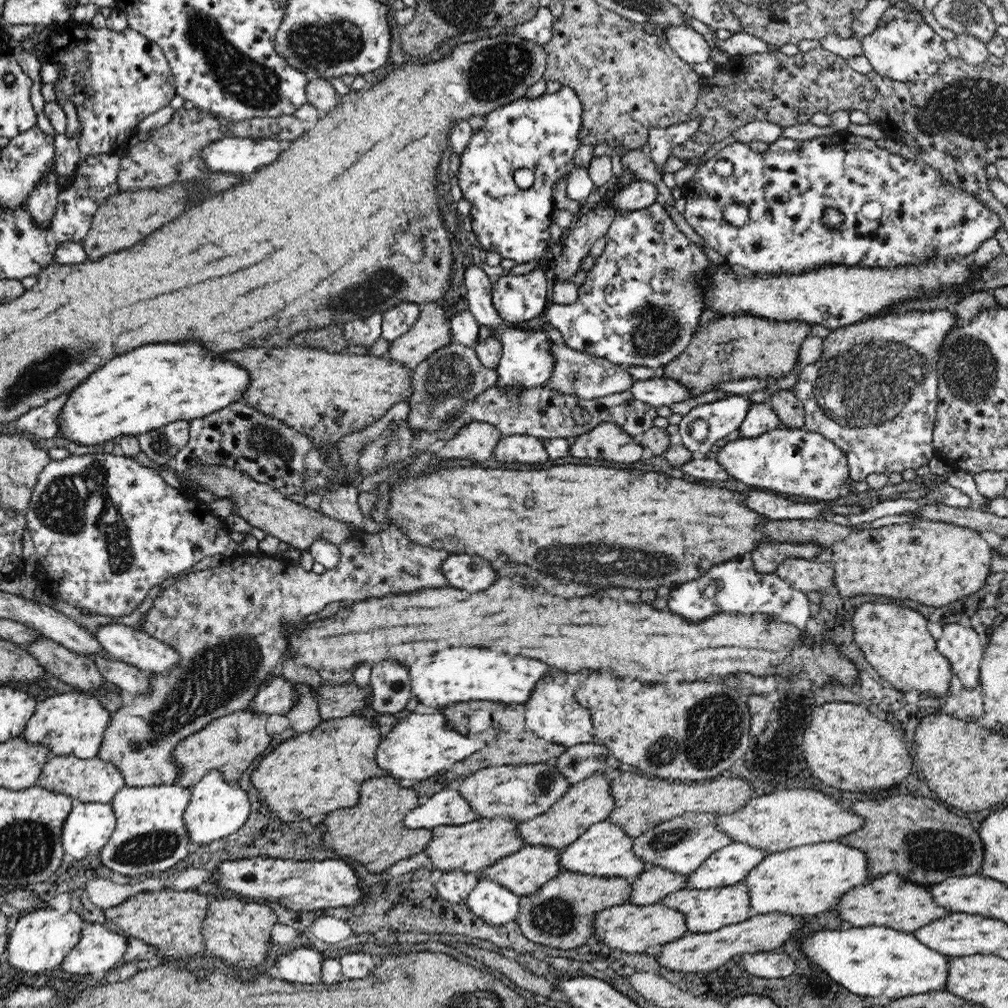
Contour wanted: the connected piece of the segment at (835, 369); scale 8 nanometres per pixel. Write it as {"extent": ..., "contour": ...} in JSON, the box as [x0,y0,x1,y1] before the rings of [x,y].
{"extent":[795,310,959,482],"contour":[[[940,310],[940,312],[906,312],[906,314],[890,314],[878,316],[867,321],[856,323],[854,326],[839,328],[832,331],[823,339],[823,352],[821,357],[814,363],[805,365],[801,369],[798,383],[795,384],[795,395],[802,401],[805,408],[805,426],[810,432],[818,432],[832,441],[848,459],[849,473],[852,482],[865,480],[869,474],[882,474],[891,472],[902,472],[906,468],[920,468],[929,464],[929,460],[935,456],[933,447],[933,430],[938,420],[937,404],[938,398],[938,373],[937,366],[940,360],[941,346],[946,335],[956,327],[959,327],[956,314]]]}

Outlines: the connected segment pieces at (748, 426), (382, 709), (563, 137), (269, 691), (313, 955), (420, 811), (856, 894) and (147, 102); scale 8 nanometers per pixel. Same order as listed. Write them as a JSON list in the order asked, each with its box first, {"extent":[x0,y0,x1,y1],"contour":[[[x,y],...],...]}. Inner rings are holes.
[{"extent":[738,403,780,438],"contour":[[[750,403],[746,419],[738,428],[738,436],[742,438],[759,437],[762,433],[777,429],[780,426],[779,417],[772,405]]]},{"extent":[370,660,416,715],"contour":[[[384,660],[382,664],[372,668],[371,692],[373,698],[370,702],[370,708],[376,713],[389,715],[404,710],[408,702],[416,696],[412,693],[412,682],[410,682],[409,672],[406,672],[406,668],[400,666],[398,662],[394,662],[394,660]]]},{"extent":[458,85,582,263],"contour":[[[562,85],[552,94],[543,94],[534,100],[519,98],[506,106],[501,106],[485,116],[485,128],[475,132],[462,154],[462,165],[458,174],[458,185],[463,198],[472,205],[470,221],[472,232],[478,235],[480,246],[490,252],[498,252],[501,258],[510,258],[515,263],[534,262],[545,255],[551,240],[550,223],[555,212],[552,186],[574,167],[573,160],[581,143],[578,130],[582,126],[582,103],[576,92]],[[518,168],[530,168],[536,181],[528,190],[516,186],[512,176]]]},{"extent":[245,676,299,714],"contour":[[[266,676],[265,682],[260,686],[259,692],[248,702],[245,710],[254,714],[288,714],[298,703],[299,692],[296,683],[284,680],[280,676]]]},{"extent":[273,941,325,984],"contour":[[[303,941],[278,959],[273,972],[284,981],[316,984],[322,980],[322,965],[325,955]]]},{"extent":[402,786,478,829],"contour":[[[444,786],[441,791],[434,793],[430,798],[425,798],[416,808],[410,810],[404,816],[402,823],[408,829],[433,829],[442,825],[460,826],[478,819],[478,813],[474,812],[474,809],[468,805],[468,801],[460,795],[460,792]]]},{"extent":[834,874,950,933],"contour":[[[884,874],[874,879],[866,881],[866,884],[854,886],[848,892],[844,892],[846,896],[838,896],[838,904],[834,906],[834,910],[838,911],[838,915],[847,926],[884,926],[897,931],[912,933],[930,924],[932,920],[944,918],[950,914],[941,906],[936,904],[934,898],[930,896],[930,891],[924,886],[914,886],[910,881],[902,880],[896,874]]]},{"extent":[43,21,176,158],"contour":[[[69,21],[67,27],[56,27],[44,48],[43,55],[48,62],[59,67],[59,75],[52,82],[54,102],[64,104],[72,102],[76,108],[80,122],[79,150],[85,158],[102,156],[126,149],[131,140],[130,136],[137,133],[137,126],[148,116],[168,106],[176,96],[175,78],[171,71],[166,55],[153,40],[146,38],[137,30],[126,27],[121,31],[104,28],[94,28],[90,22]]]}]

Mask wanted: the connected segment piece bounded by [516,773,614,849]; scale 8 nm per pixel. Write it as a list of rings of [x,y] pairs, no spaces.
[[[596,773],[569,785],[565,794],[546,812],[527,821],[518,821],[516,831],[526,841],[526,845],[562,849],[572,844],[592,824],[606,821],[612,810],[614,810],[614,797],[610,795],[610,780],[606,780],[601,773]]]

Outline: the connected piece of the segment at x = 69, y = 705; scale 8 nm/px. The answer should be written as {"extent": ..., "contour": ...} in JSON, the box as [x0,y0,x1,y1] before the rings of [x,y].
{"extent":[21,691,110,760],"contour":[[[68,691],[38,702],[21,736],[26,743],[48,747],[51,757],[72,755],[81,760],[90,760],[97,757],[102,734],[109,722],[110,712],[90,693]]]}

